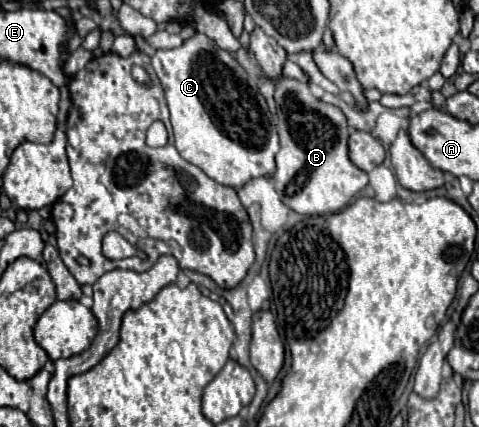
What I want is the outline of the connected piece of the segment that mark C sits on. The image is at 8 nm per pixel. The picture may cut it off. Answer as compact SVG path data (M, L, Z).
M196 32L178 48L156 50L156 54L152 56L152 66L164 86L176 148L186 162L198 166L206 176L210 176L218 184L236 190L246 186L254 178L274 176L274 158L278 152L278 132L274 116L258 90L258 82L246 74L246 70L236 62L236 58L228 50L220 48L206 34Z

